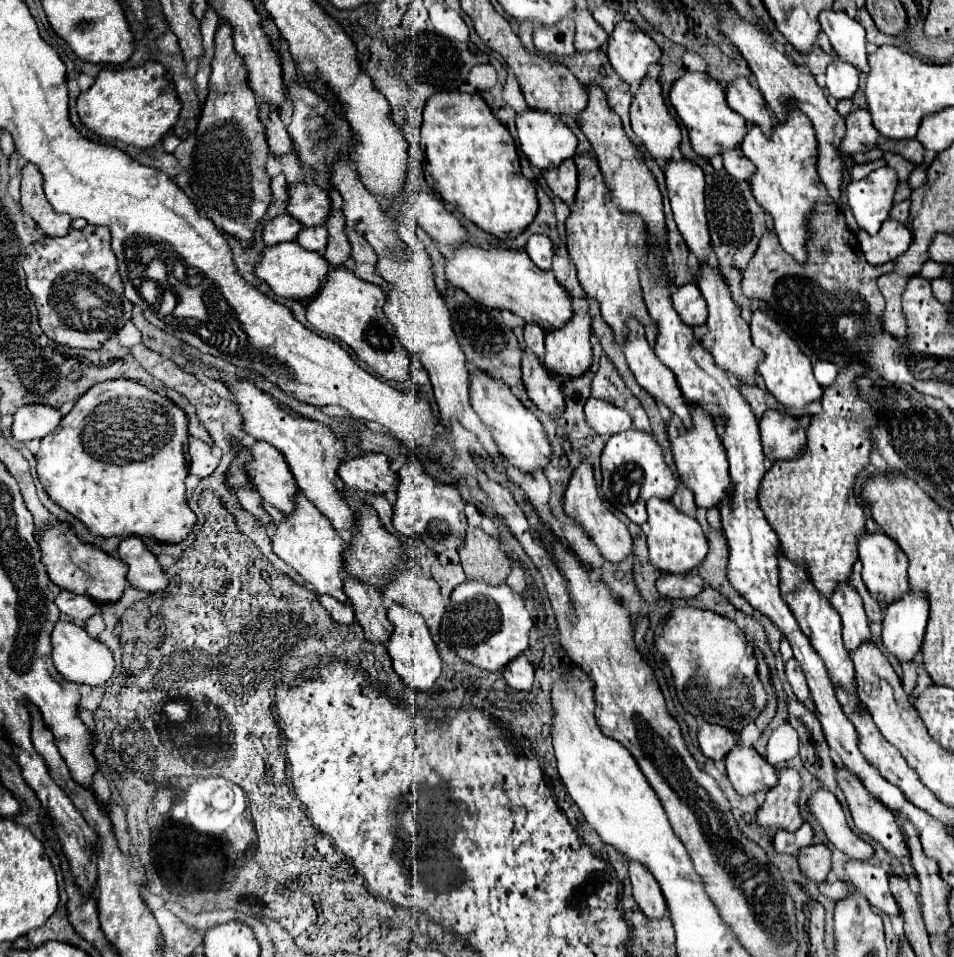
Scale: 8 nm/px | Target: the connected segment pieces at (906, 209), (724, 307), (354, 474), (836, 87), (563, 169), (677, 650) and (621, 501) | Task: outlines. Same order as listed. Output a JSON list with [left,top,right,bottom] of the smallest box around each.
[[890,199,910,223],[698,265,764,385],[338,453,398,495],[826,61,858,99],[544,159,578,205],[654,607,766,759],[602,429,676,525]]

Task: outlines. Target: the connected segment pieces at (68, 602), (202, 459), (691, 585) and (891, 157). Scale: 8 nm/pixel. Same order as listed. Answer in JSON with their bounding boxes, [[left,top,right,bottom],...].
[[56,591,100,621],[190,439,218,477],[656,573,704,599],[884,153,916,181]]

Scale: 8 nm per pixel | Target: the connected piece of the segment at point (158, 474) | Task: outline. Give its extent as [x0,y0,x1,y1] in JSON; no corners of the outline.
[12,379,196,543]

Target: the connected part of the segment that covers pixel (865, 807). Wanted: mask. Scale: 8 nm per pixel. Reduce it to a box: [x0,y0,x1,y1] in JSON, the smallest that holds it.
[836,769,916,881]

